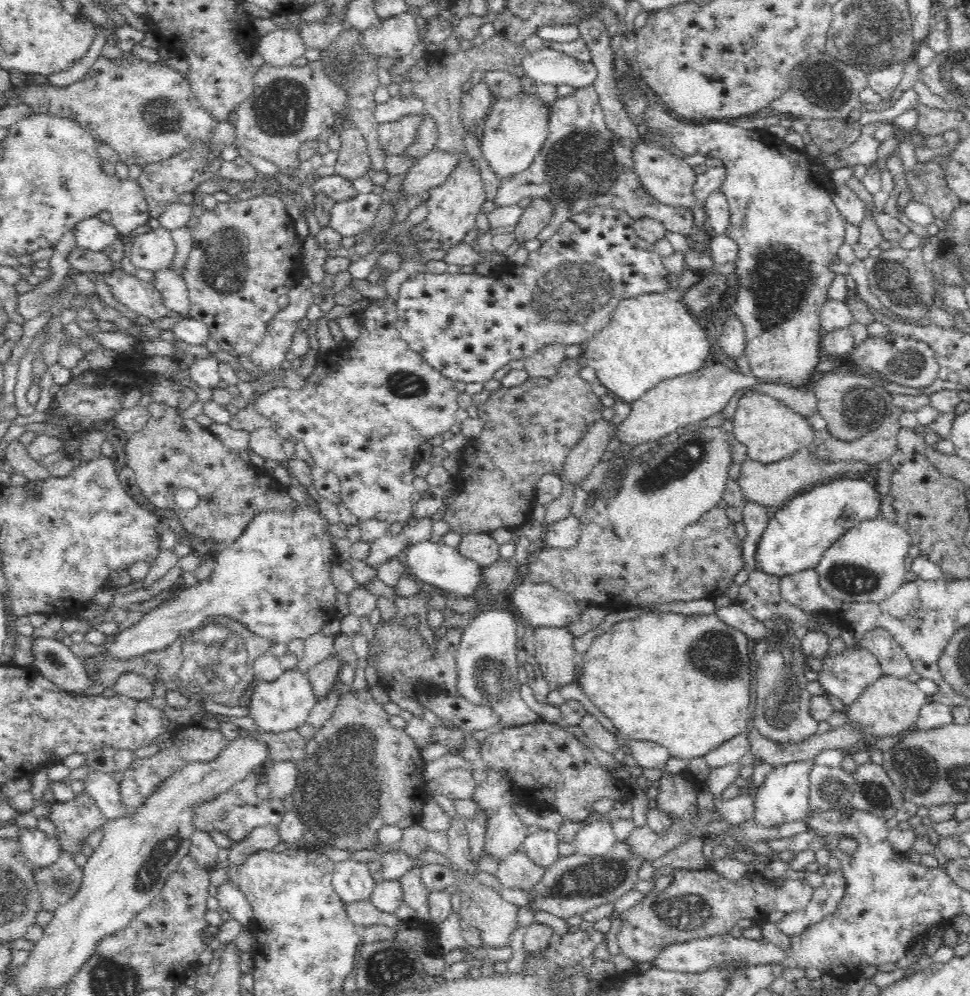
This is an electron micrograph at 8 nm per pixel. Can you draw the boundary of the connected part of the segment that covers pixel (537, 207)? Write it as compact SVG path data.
M535 198L528 207L522 210L519 221L516 224L515 241L523 244L526 240L536 238L546 226L552 216L552 207L546 200Z

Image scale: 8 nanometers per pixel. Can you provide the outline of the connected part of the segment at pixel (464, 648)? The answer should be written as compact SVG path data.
M484 608L466 628L461 630L459 650L455 655L455 694L472 704L490 707L498 716L501 716L501 722L507 726L538 723L542 720L540 715L524 703L520 695L521 683L518 681L517 675L517 628L516 617L512 614L502 610L486 610Z

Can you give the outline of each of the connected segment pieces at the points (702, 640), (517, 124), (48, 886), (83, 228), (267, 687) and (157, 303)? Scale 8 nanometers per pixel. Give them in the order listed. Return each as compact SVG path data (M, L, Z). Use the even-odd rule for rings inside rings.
M654 611L643 613L639 617L629 620L616 622L606 632L598 632L598 636L594 636L587 650L582 653L583 662L577 669L577 683L584 692L584 696L588 696L592 704L612 722L612 726L617 728L620 735L641 741L658 742L668 749L672 758L682 758L690 760L698 756L704 756L711 750L718 748L724 744L726 740L734 738L736 734L744 732L751 728L752 712L748 710L750 706L750 674L748 674L748 658L750 658L750 650L748 650L748 637L735 626L726 624L716 613L687 616L678 612L660 612Z
M524 90L516 93L512 97L494 97L491 110L484 119L483 138L480 141L483 157L488 161L492 171L499 179L508 177L510 174L523 172L534 161L534 156L538 154L540 146L549 132L548 108L542 98L536 98L537 94L526 94Z
M64 849L60 850L52 864L32 868L38 903L49 914L66 904L78 892L82 879L83 868L76 864L73 854Z
M88 216L75 226L75 239L82 248L101 251L117 239L117 231L109 222L102 222L98 216Z
M293 669L284 671L280 678L271 683L256 681L247 708L248 716L254 720L254 724L258 726L261 733L277 735L297 729L304 724L312 706L314 706L314 695L312 695L312 689L310 689L306 675Z
M123 270L108 272L104 279L113 296L133 310L138 317L143 316L151 321L156 321L173 314L162 298L161 292L153 283L138 280Z

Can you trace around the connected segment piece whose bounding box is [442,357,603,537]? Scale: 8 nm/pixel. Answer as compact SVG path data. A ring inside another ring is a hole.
M565 357L561 362L558 372L555 372L552 376L529 376L528 380L522 382L522 384L510 387L502 385L499 389L491 393L484 404L478 407L478 416L483 421L483 429L478 438L467 439L464 446L460 449L460 456L458 458L459 470L456 473L458 495L450 502L448 510L446 510L444 516L442 516L442 521L446 522L450 527L449 532L457 533L462 537L471 533L492 533L498 528L519 528L528 521L533 507L537 503L537 484L540 478L542 478L544 474L550 473L563 476L569 452L578 444L579 440L582 440L582 436L586 434L588 426L590 426L594 420L598 420L598 418L601 417L603 410L602 401L593 393L592 384L580 377L580 369L581 366L578 363L578 357Z

